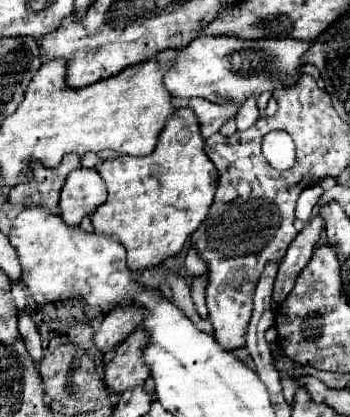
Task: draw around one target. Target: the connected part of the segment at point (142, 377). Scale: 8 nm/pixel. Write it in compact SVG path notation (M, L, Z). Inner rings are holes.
M139 328L117 346L113 358L105 364L105 384L109 390L121 394L121 390L145 384L149 378L149 368L143 360L143 348L147 342L147 332Z

